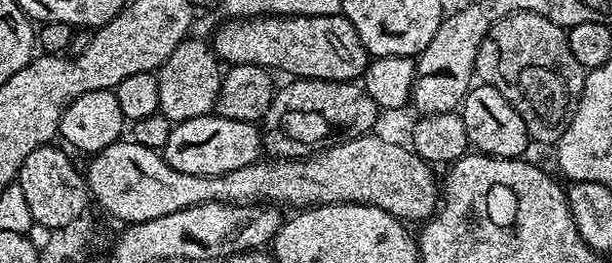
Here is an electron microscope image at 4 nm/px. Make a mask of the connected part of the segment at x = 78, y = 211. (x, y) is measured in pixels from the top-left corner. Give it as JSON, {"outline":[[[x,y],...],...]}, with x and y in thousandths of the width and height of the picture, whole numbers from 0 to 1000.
{"outline":[[[92,548],[67,551],[44,605],[38,605],[38,635],[28,654],[26,703],[38,711],[38,741],[44,753],[44,787],[51,787],[51,817],[62,859],[74,878],[108,863],[129,837],[139,810],[139,776],[147,776],[145,707],[139,700],[134,646],[119,631],[114,586],[105,563],[92,567]]]}

